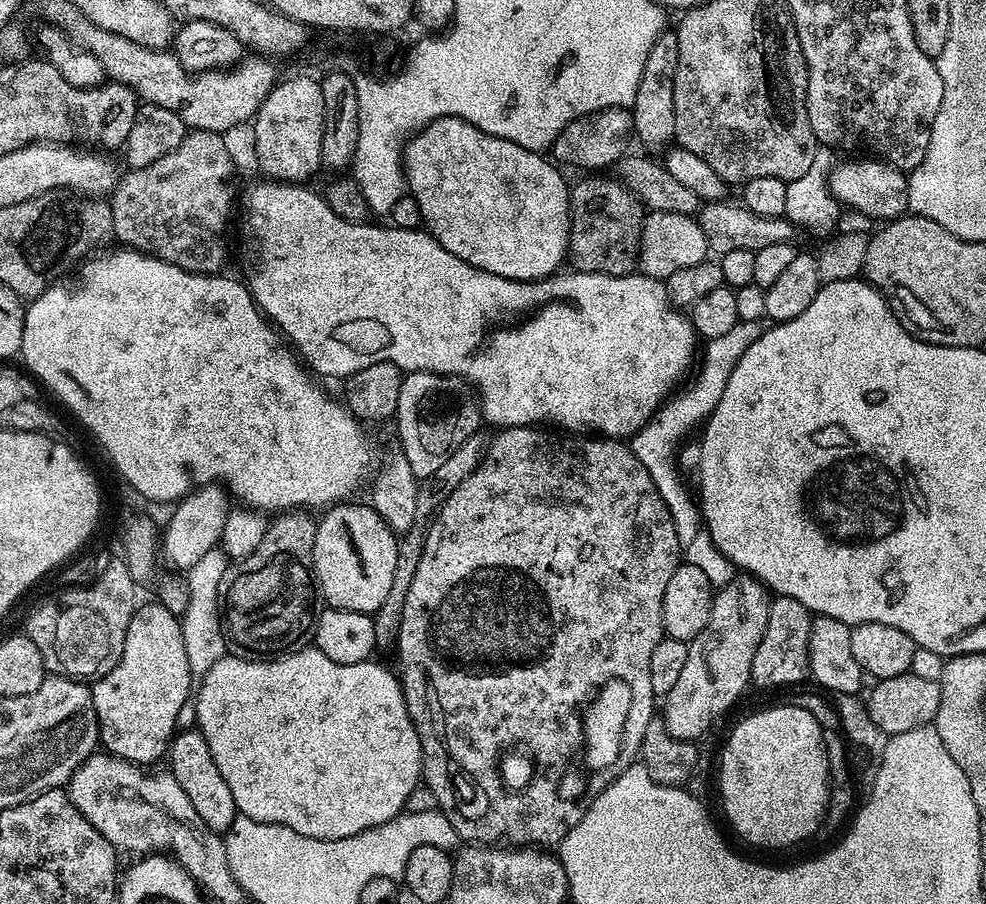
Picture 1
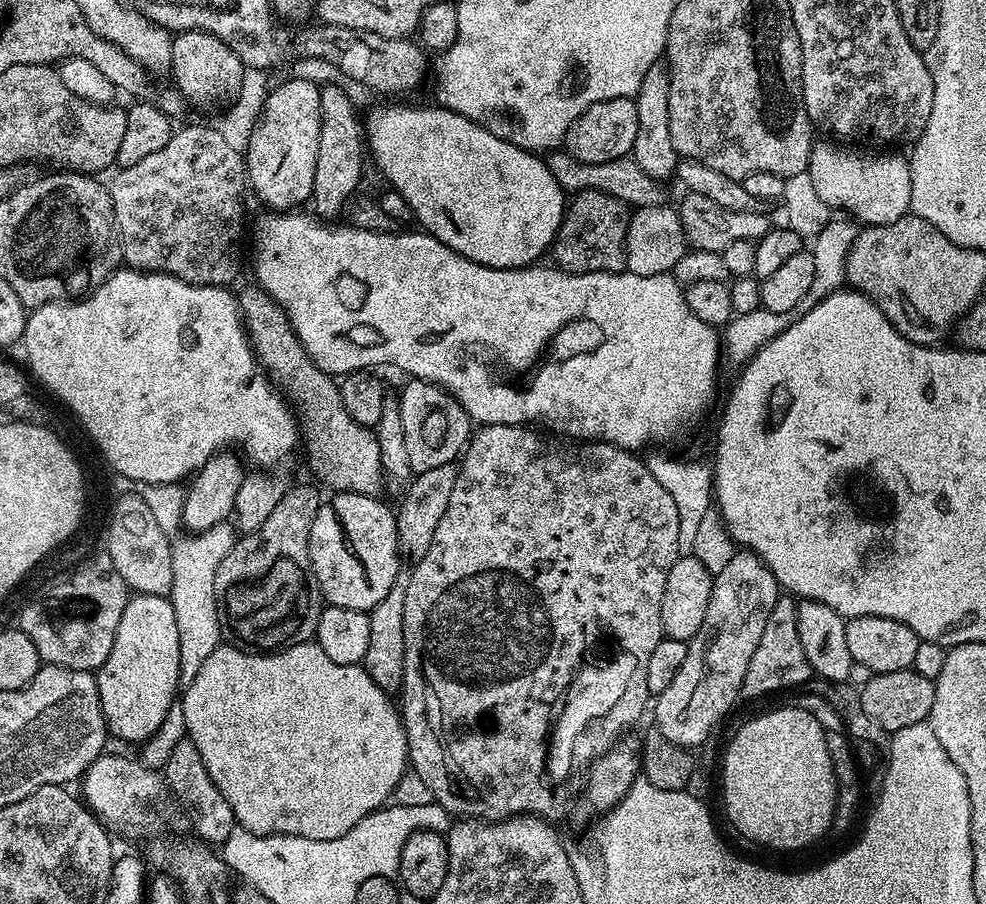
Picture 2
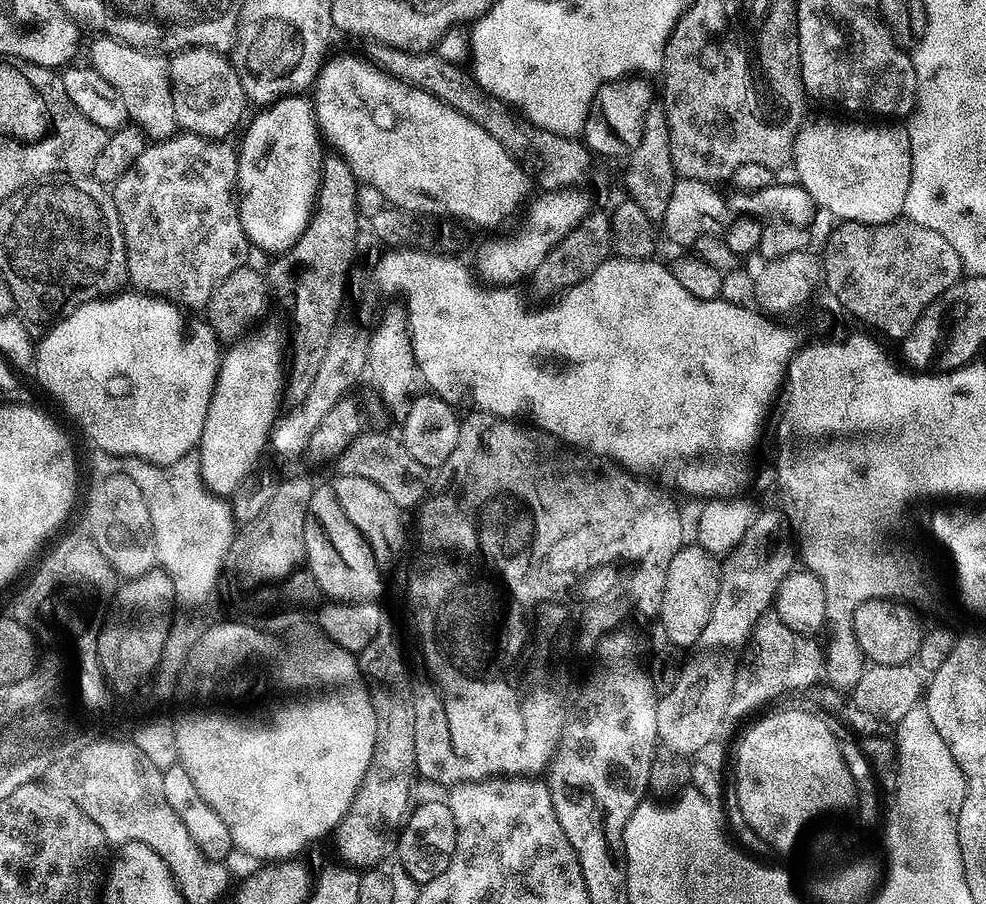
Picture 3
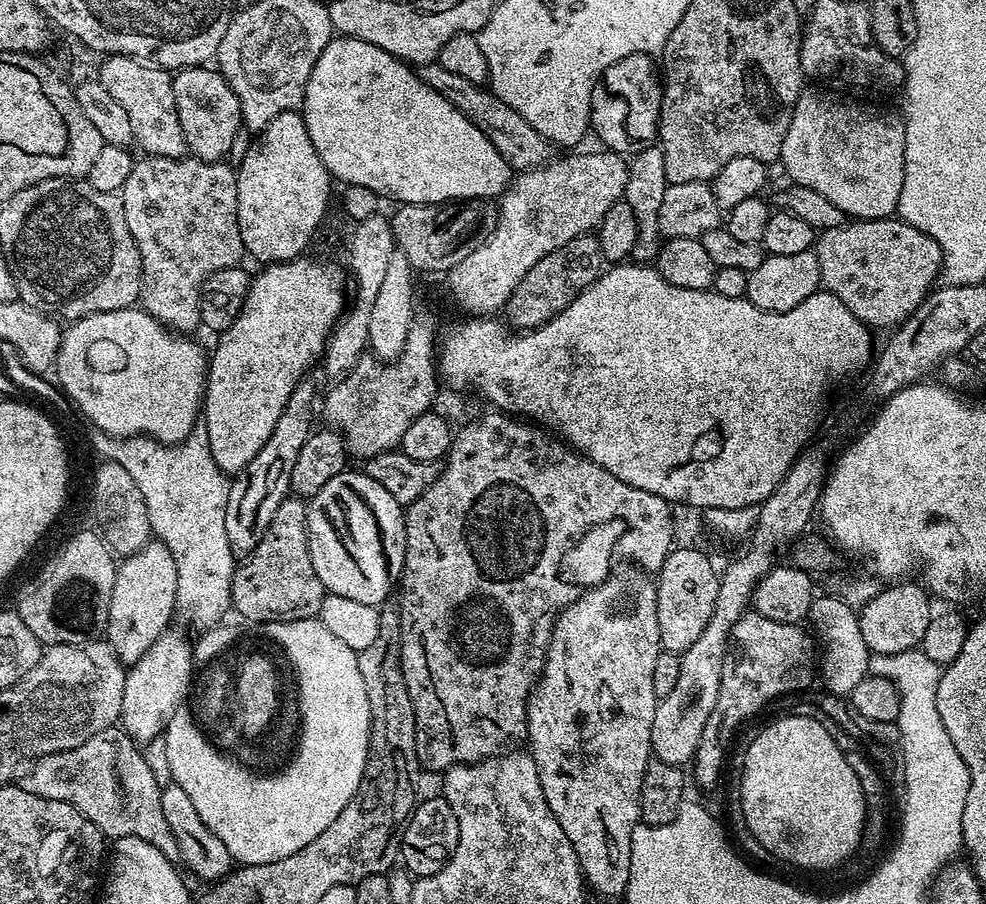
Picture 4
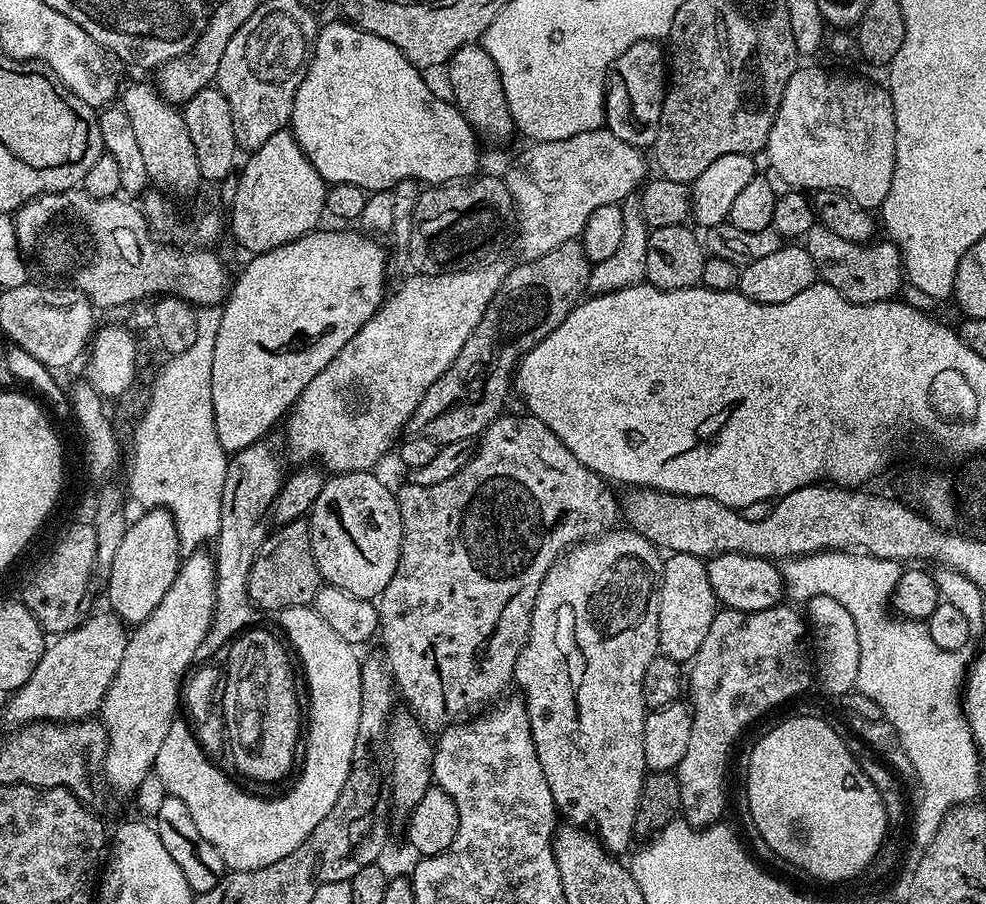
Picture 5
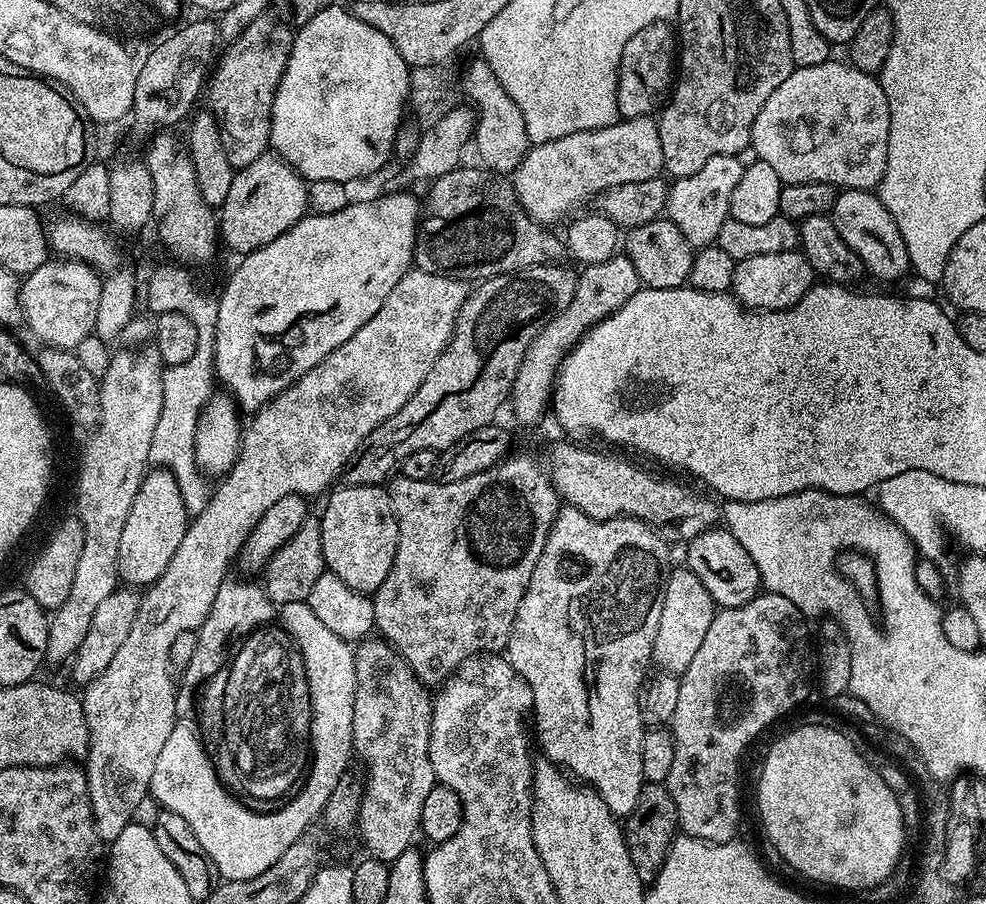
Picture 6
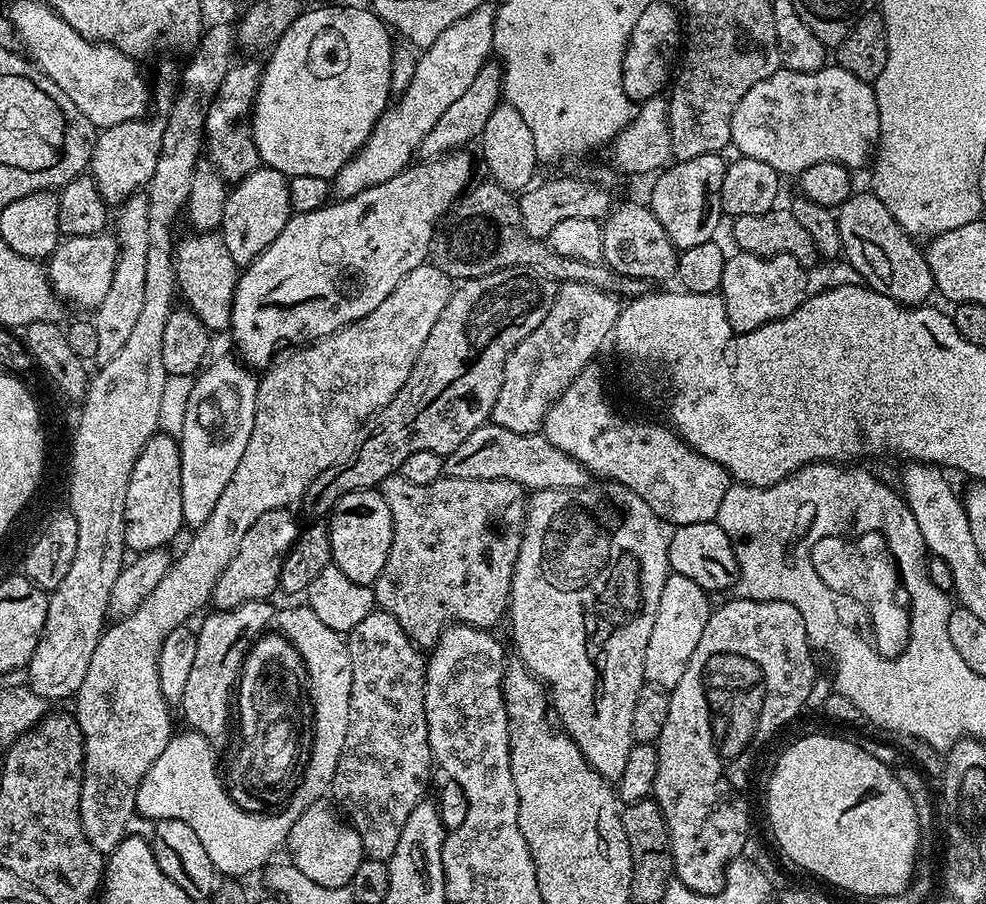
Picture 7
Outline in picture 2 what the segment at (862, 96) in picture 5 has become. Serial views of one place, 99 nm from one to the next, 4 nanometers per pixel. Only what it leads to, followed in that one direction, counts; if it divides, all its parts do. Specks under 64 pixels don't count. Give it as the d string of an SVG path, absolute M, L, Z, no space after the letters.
M828 142L832 144L813 143L812 153L808 159L807 174L810 182L814 182L814 190L818 190L818 198L822 198L822 202L826 202L829 209L836 210L841 208L844 212L849 212L852 216L857 216L864 226L874 224L889 224L898 218L909 215L912 207L912 199L910 198L910 170L911 163L907 159L904 160L900 156L875 156L875 151L864 150L868 152L855 152L855 147L841 146L836 142Z

